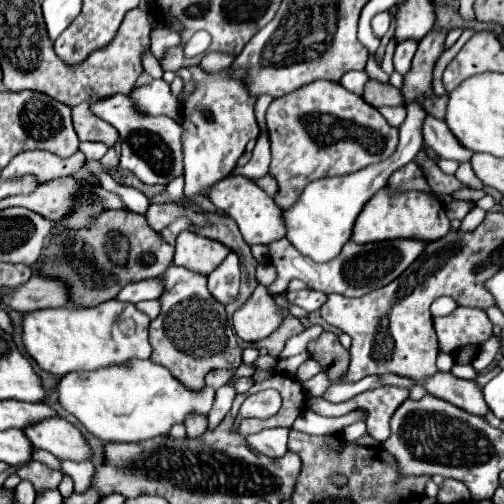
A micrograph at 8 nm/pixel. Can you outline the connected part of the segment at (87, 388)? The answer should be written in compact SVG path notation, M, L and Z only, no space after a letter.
M130 360L128 364L106 366L92 372L68 372L58 382L58 402L102 442L138 442L168 434L172 424L184 422L184 416L190 412L208 414L214 402L214 390L204 388L202 392L190 392L160 364Z

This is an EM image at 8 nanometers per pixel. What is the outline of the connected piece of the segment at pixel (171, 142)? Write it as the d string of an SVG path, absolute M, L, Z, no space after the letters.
M124 94L112 96L110 100L100 100L90 108L98 118L106 120L118 130L122 144L120 168L132 170L146 184L168 184L172 178L182 174L182 126L176 120L168 116L150 116L138 112L134 100L130 100L130 96Z

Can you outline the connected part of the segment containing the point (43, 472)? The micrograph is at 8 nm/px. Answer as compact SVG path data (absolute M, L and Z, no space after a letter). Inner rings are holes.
M32 462L28 466L22 466L16 474L22 480L30 480L36 486L36 490L56 488L62 482L62 478L64 478L64 474L60 470L52 470L46 464L42 464L42 462Z

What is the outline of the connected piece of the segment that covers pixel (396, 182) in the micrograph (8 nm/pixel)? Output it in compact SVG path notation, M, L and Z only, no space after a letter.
M410 162L406 166L402 166L398 172L394 172L394 176L390 176L388 186L396 188L396 190L430 190L430 186L426 184L426 178L422 174L422 168L416 162Z

